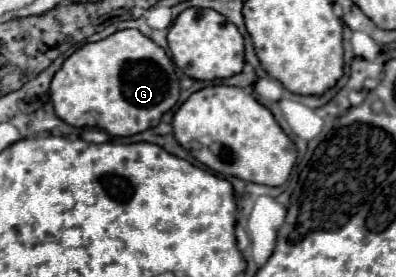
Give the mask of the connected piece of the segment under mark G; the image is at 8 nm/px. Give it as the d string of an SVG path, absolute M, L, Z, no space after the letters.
M120 30L100 42L84 44L56 72L50 86L50 100L56 116L74 128L100 128L112 136L132 136L160 124L162 116L178 104L180 80L166 50L144 36L140 30Z

